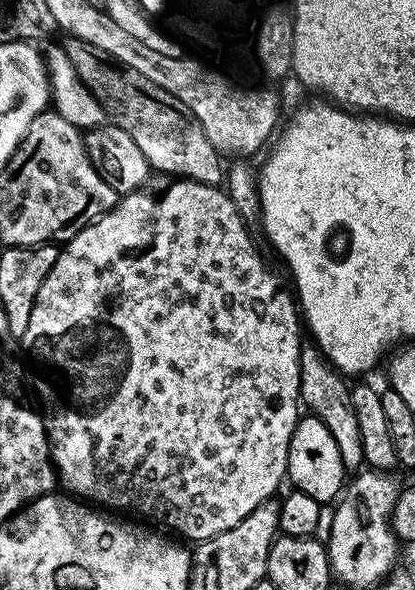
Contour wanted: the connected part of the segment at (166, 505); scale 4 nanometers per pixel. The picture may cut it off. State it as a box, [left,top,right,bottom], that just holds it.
[19,182,303,544]

